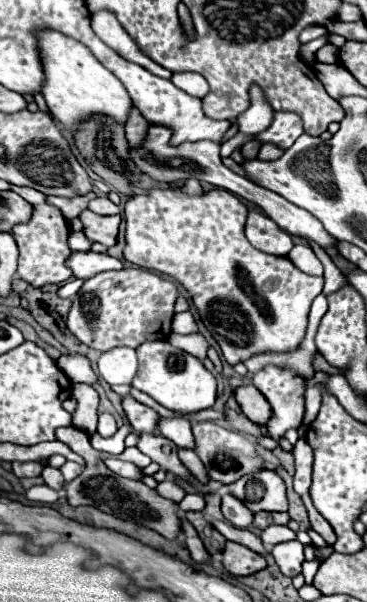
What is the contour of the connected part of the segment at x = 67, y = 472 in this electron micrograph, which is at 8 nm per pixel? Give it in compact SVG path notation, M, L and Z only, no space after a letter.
M65 462L59 470L61 470L61 474L65 476L65 484L69 484L71 480L75 480L75 478L81 474L83 466L81 466L81 464L77 464L77 462Z

